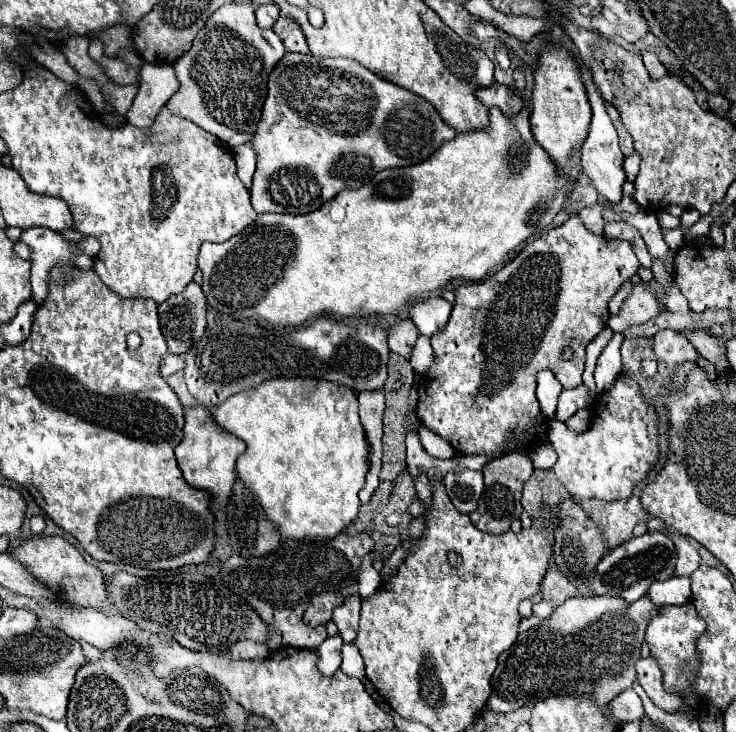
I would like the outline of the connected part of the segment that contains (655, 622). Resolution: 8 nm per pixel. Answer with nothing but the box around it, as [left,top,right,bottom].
[646,603,706,713]

